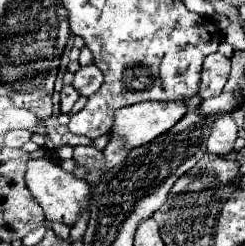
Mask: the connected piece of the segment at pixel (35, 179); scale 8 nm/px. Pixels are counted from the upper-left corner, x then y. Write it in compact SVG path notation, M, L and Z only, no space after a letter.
M47 157L27 161L25 183L27 183L27 189L31 191L31 195L35 197L35 201L43 207L45 217L49 221L61 221L61 223L67 223L67 225L75 223L85 199L91 195L87 181L77 179L73 173L67 173L65 169L61 169L59 163L51 161Z

